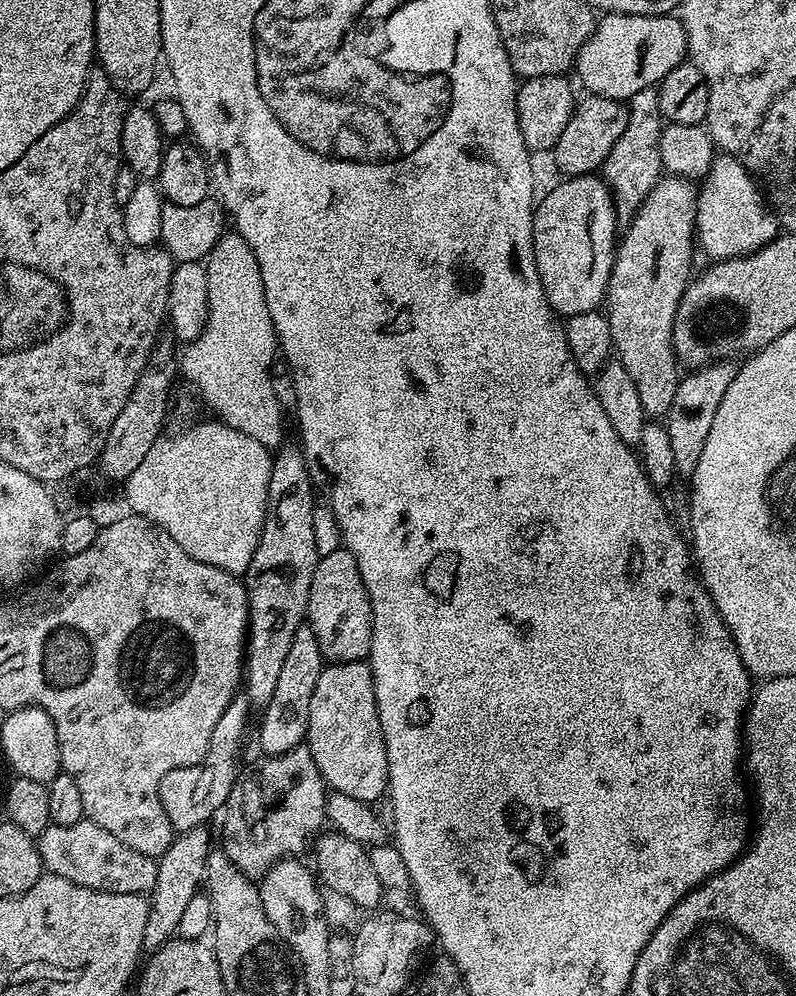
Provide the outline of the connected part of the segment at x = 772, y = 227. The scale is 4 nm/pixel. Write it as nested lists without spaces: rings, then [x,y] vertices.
[[[716,154],[712,157],[710,170],[698,184],[696,197],[696,235],[698,248],[705,252],[709,261],[729,260],[731,256],[746,256],[766,246],[778,235],[776,213],[772,211],[761,185],[754,179],[752,173],[740,165],[733,156]]]

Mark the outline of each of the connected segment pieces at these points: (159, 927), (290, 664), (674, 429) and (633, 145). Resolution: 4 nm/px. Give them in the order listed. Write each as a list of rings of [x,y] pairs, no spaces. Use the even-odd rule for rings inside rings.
[[[200,825],[190,832],[179,833],[170,847],[157,859],[155,882],[146,914],[143,946],[145,953],[157,952],[167,940],[176,936],[178,921],[182,919],[186,906],[190,906],[190,898],[194,898],[201,891],[206,878],[205,867],[212,851],[208,830],[207,827]]]
[[[301,626],[298,634],[294,634],[294,642],[290,645],[286,663],[282,666],[274,698],[270,698],[270,702],[262,710],[261,716],[264,717],[260,720],[259,751],[263,755],[286,754],[305,743],[310,722],[310,694],[314,694],[314,682],[318,682],[318,674],[325,667],[326,661],[318,650],[318,638],[314,638],[314,630]]]
[[[720,360],[716,364],[709,364],[707,368],[697,368],[681,375],[678,390],[674,390],[674,402],[670,402],[666,417],[674,466],[681,477],[690,478],[694,474],[698,458],[702,458],[702,450],[706,447],[710,426],[714,426],[714,414],[718,414],[718,406],[722,398],[726,398],[726,390],[730,390],[730,382],[734,382],[736,370],[737,365],[733,361]]]
[[[655,87],[638,90],[626,101],[628,117],[626,130],[622,130],[622,138],[614,142],[614,150],[604,159],[602,179],[612,192],[612,201],[616,207],[616,223],[626,226],[638,214],[642,202],[654,190],[654,186],[662,179],[662,158],[658,154],[658,142],[662,117],[660,115],[660,93]]]

